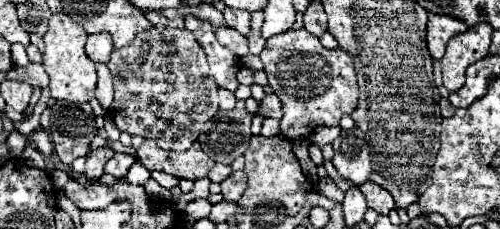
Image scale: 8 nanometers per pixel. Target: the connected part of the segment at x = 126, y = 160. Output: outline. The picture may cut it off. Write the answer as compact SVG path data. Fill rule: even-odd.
M116 152L116 154L108 160L108 164L106 164L106 172L112 174L114 178L122 178L122 176L126 176L128 168L130 168L134 162L136 162L134 156L130 156L130 154L118 154L118 152Z

